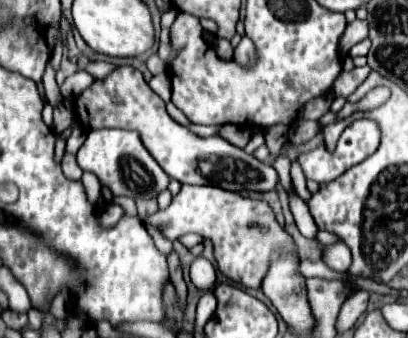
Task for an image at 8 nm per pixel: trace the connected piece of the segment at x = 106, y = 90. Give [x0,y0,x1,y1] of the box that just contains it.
[74,67,278,191]

